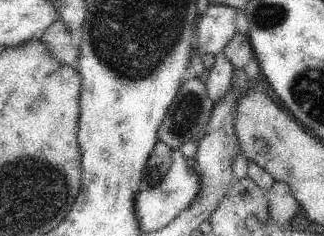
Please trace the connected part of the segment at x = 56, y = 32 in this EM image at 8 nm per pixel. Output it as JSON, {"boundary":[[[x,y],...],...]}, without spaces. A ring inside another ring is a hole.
{"boundary":[[[63,19],[54,21],[42,34],[40,40],[49,46],[53,57],[65,65],[75,65],[79,49],[72,42],[72,33]]]}

